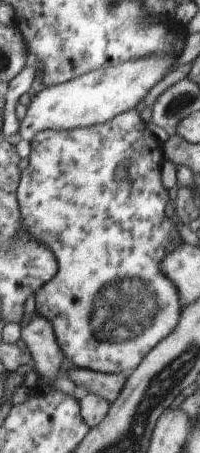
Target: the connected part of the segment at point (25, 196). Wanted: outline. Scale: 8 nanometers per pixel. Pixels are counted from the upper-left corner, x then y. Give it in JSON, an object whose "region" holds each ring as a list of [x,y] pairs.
{"region":[[[137,109],[129,110],[129,112],[118,114],[103,124],[73,128],[73,130],[47,128],[47,130],[37,132],[35,138],[30,142],[29,164],[21,172],[16,189],[16,198],[21,209],[21,226],[27,232],[27,235],[17,234],[16,236],[26,236],[29,241],[38,241],[45,248],[51,249],[58,264],[55,276],[52,276],[51,280],[35,292],[36,313],[48,317],[51,328],[55,332],[55,340],[57,340],[65,358],[72,365],[105,374],[121,374],[121,372],[130,374],[134,371],[146,354],[175,330],[184,309],[183,302],[179,300],[179,290],[161,270],[161,260],[184,243],[179,235],[179,228],[165,213],[167,204],[172,200],[168,189],[163,186],[162,182],[161,170],[162,163],[165,161],[162,142],[149,130],[139,114]]]}

